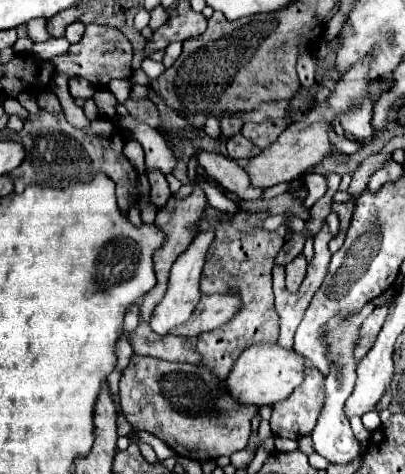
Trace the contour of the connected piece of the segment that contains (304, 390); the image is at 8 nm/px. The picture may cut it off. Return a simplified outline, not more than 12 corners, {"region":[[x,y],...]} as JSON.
{"region":[[307,367],[305,383],[273,405],[277,437],[301,439],[321,411],[323,375]]}

